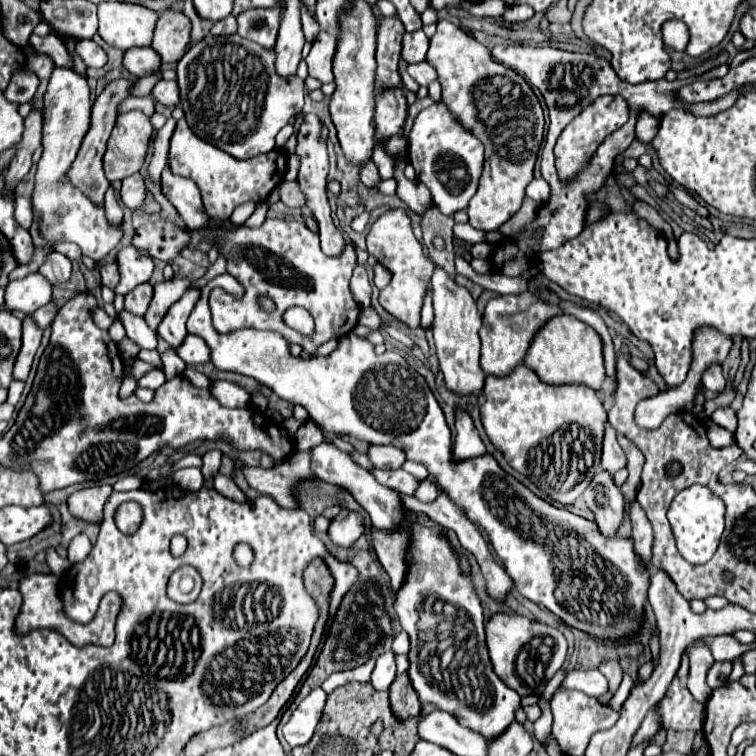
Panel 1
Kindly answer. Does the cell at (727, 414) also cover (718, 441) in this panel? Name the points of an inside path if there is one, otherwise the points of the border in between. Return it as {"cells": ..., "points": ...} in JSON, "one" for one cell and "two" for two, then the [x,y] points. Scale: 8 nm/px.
{"cells":"two","points":[[708,420],[712,420],[716,425],[719,425],[720,427],[723,427],[724,429],[730,431],[730,433],[735,434]]}

